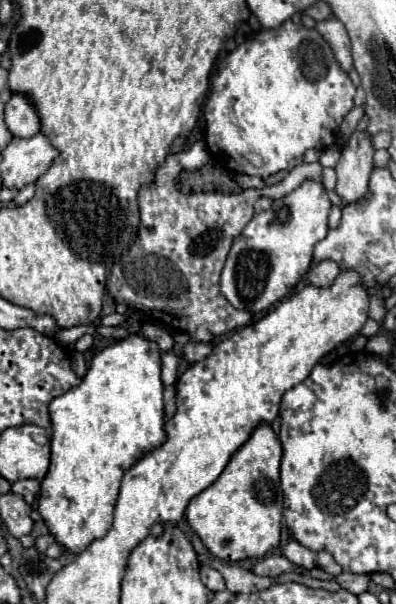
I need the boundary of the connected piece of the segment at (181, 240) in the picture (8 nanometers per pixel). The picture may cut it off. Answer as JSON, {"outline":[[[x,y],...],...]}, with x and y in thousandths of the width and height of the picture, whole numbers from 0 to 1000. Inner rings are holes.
{"outline":[[[495,233],[480,250],[465,250],[475,267],[460,267],[460,253],[444,257],[424,257],[414,273],[404,280],[394,280],[394,296],[379,310],[364,310],[354,316],[354,359],[359,359],[359,373],[348,382],[348,396],[343,402],[328,409],[323,422],[313,422],[298,435],[288,435],[283,452],[273,459],[273,482],[283,488],[283,495],[293,502],[313,502],[323,508],[354,512],[364,518],[374,518],[379,525],[409,531],[424,541],[439,541],[449,548],[465,548],[480,555],[485,565],[505,565],[505,568],[530,568],[535,561],[545,561],[551,555],[586,548],[596,541],[616,541],[636,531],[636,522],[626,515],[601,515],[586,512],[586,505],[576,505],[576,498],[566,495],[566,488],[556,485],[556,449],[566,442],[576,412],[586,406],[586,399],[611,386],[616,373],[636,363],[641,356],[641,333],[662,323],[687,326],[687,329],[707,329],[722,320],[737,320],[763,300],[788,296],[788,300],[813,300],[813,273],[798,270],[763,270],[753,276],[742,276],[732,283],[732,290],[702,303],[702,306],[682,306],[667,313],[616,313],[611,320],[525,320],[525,323],[460,323],[444,310],[444,293],[455,290],[455,283],[467,280],[505,280],[525,270],[530,253],[515,233]],[[515,392],[530,392],[530,409],[525,416],[500,412],[495,406],[505,399],[515,399]]]}

